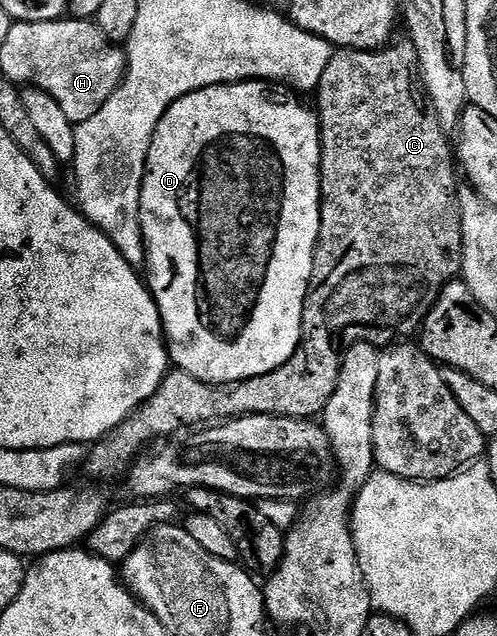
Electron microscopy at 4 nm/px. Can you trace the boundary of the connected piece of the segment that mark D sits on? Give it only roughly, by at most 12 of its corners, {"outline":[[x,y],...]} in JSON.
{"outline":[[256,80],[167,108],[141,189],[170,363],[301,343],[321,124]]}

